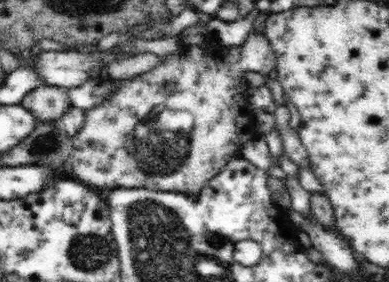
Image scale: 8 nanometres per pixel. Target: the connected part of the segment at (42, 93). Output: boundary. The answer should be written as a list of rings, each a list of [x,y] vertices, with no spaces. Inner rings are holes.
[[[40,85],[24,95],[20,103],[42,123],[61,124],[62,116],[70,109],[71,103],[66,88]]]

